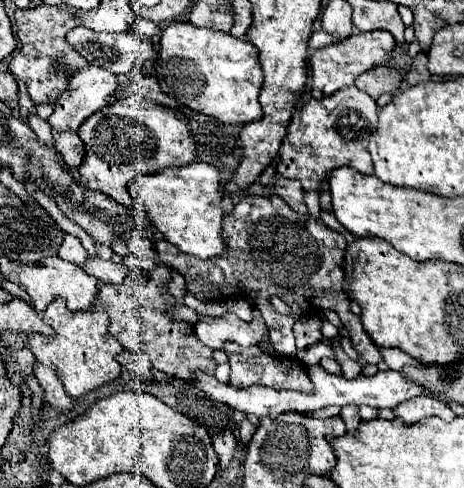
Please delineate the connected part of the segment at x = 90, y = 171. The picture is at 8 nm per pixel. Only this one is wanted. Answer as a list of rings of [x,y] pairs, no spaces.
[[[126,96],[108,104],[78,128],[78,136],[86,152],[78,166],[80,184],[110,196],[126,208],[132,208],[128,194],[130,180],[164,168],[186,166],[196,160],[196,144],[190,136],[186,116],[142,96]]]

